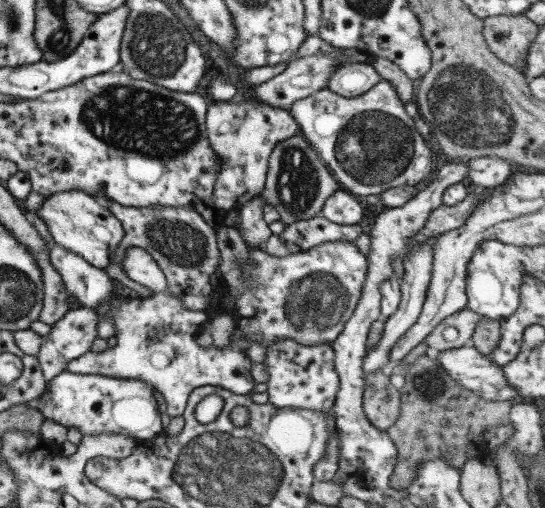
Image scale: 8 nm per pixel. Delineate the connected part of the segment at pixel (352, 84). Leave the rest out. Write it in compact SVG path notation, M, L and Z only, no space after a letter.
M341 65L341 69L335 69L335 73L331 75L327 89L343 97L357 97L379 81L383 79L375 73L373 65Z

